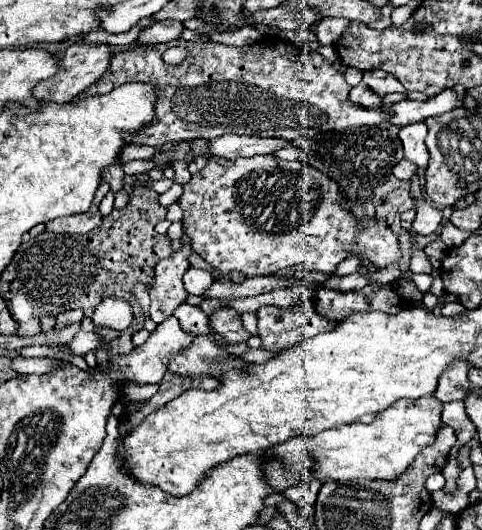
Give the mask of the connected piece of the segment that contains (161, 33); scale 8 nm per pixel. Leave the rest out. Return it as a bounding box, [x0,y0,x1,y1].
[136,21,182,45]

